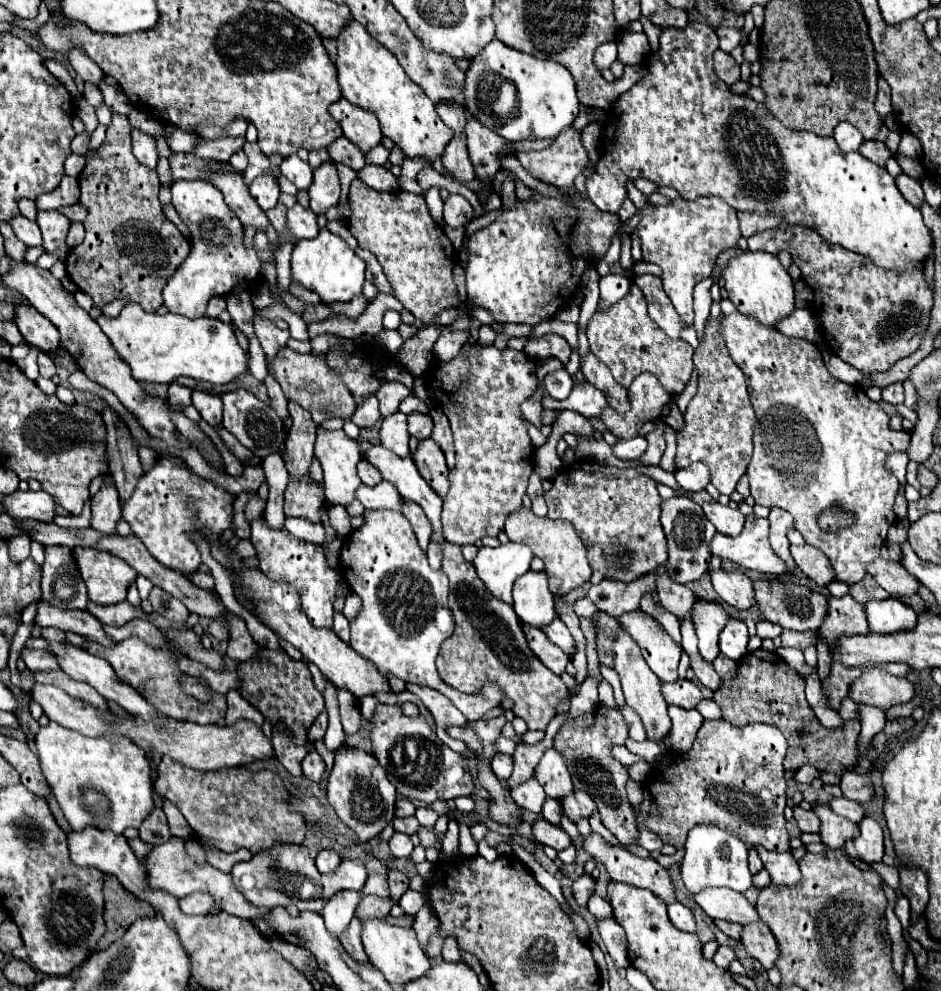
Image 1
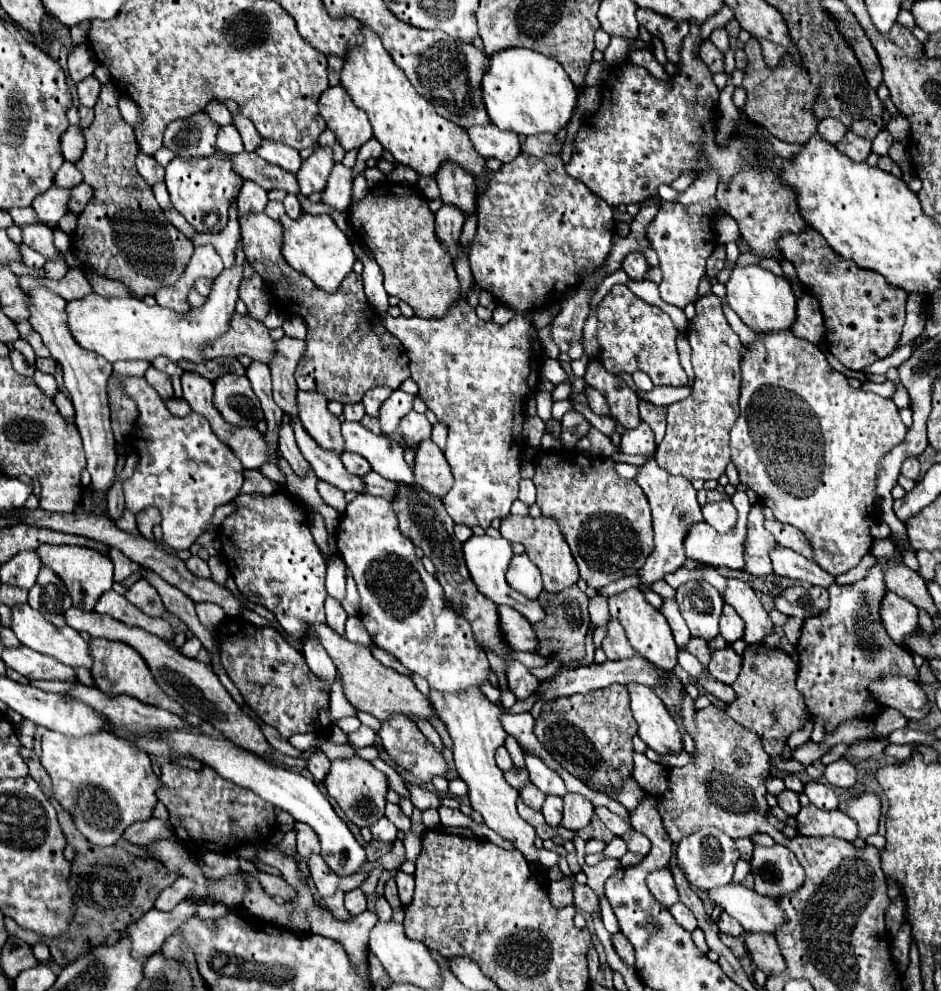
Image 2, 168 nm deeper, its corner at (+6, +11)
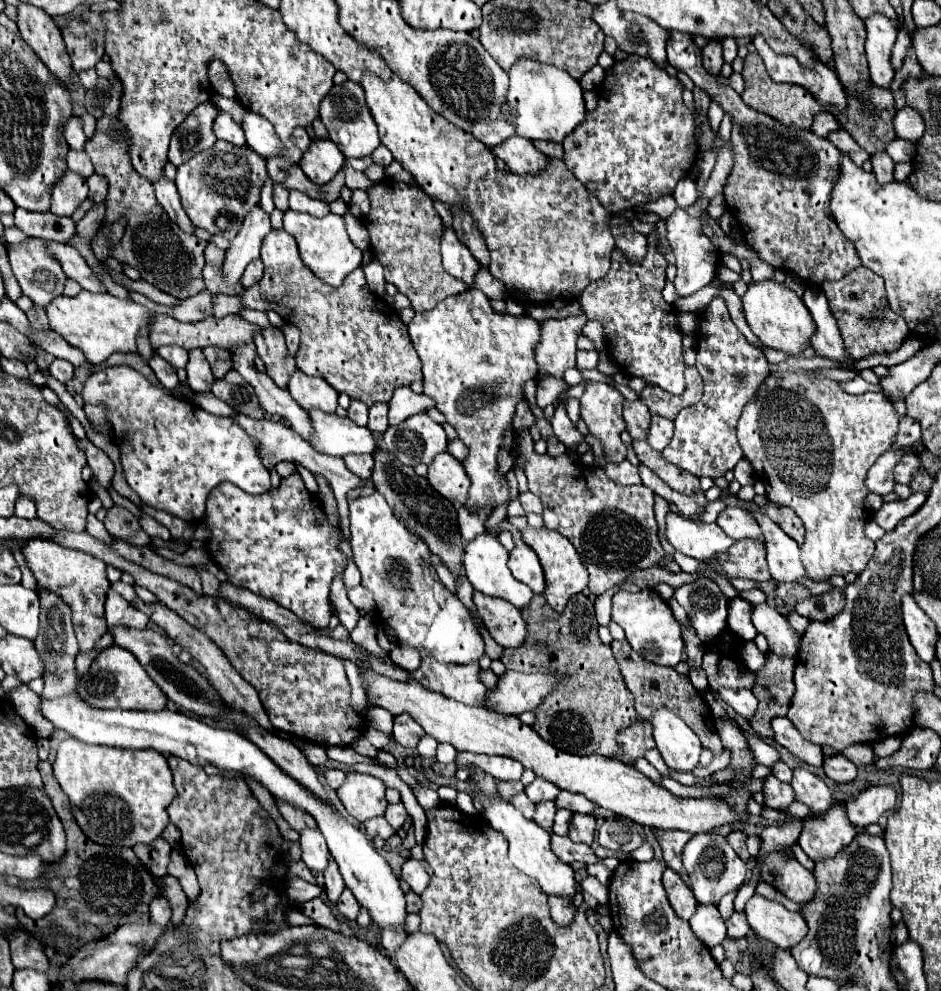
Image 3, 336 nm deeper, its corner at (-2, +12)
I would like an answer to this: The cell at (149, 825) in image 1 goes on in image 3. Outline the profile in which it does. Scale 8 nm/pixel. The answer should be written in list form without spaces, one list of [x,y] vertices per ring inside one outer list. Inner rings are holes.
[[[162,836],[158,840],[154,840],[150,846],[136,844],[134,852],[154,876],[158,876],[158,878],[166,876],[166,866],[170,862],[170,844]]]

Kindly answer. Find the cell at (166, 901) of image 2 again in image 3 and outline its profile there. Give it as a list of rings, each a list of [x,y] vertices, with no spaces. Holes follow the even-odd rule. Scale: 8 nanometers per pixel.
[[[162,896],[152,900],[150,904],[150,920],[160,924],[160,926],[168,926],[170,922],[170,916],[172,916],[172,910],[170,910],[170,902],[164,900]]]

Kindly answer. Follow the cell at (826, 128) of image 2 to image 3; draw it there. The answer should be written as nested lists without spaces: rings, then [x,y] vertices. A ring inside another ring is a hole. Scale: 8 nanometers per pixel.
[[[822,112],[822,114],[818,114],[816,118],[814,118],[814,126],[812,126],[812,132],[816,134],[816,136],[822,136],[822,138],[826,138],[830,132],[834,132],[834,130],[840,130],[842,126],[836,122],[836,118],[832,116],[832,114],[828,114],[828,112]]]

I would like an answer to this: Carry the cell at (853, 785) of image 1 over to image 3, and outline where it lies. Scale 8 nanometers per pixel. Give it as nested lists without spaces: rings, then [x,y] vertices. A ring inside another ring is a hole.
[[[842,754],[824,758],[824,772],[834,782],[852,782],[858,776],[858,768],[854,762],[844,758]]]

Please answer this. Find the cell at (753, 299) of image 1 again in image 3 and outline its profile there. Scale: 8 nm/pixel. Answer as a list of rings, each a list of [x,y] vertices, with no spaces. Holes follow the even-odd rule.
[[[772,278],[762,282],[750,282],[746,294],[742,296],[742,308],[744,308],[748,326],[764,346],[770,346],[788,354],[798,354],[810,344],[810,336],[814,334],[814,320],[808,308],[804,306],[802,298],[790,288],[786,288],[784,284],[778,284]]]

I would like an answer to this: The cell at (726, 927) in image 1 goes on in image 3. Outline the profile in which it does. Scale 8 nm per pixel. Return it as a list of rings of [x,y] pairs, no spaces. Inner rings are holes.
[[[734,912],[726,920],[726,928],[728,928],[730,938],[744,938],[750,932],[750,926],[746,922],[746,914],[744,912]]]

